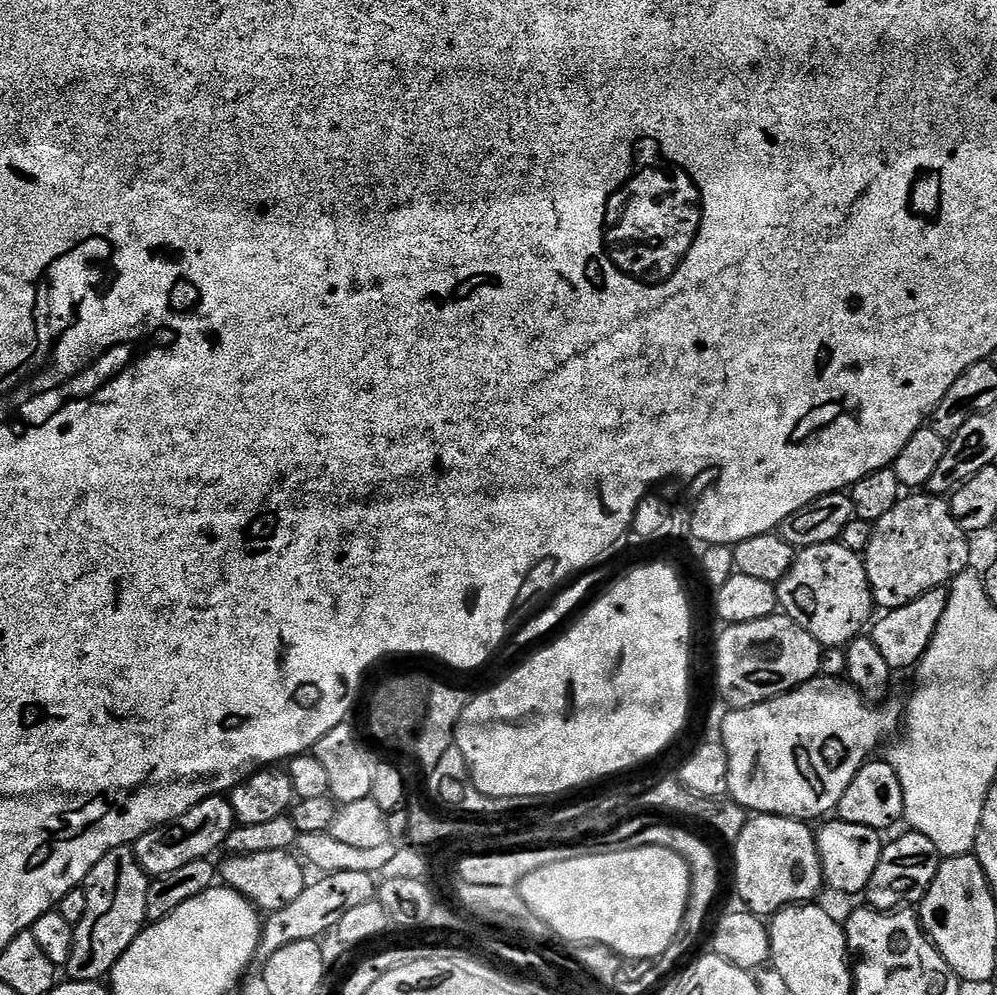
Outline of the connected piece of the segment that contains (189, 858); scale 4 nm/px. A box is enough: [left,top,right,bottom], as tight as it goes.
[134,794,236,877]

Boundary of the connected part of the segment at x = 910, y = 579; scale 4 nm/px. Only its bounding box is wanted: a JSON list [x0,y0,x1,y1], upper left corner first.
[862,495,972,610]

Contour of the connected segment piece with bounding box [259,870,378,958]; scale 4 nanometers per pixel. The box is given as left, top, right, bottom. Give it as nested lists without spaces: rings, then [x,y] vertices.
[[[342,870],[321,875],[313,882],[305,883],[302,894],[290,902],[290,906],[282,906],[282,910],[267,913],[260,929],[259,955],[267,958],[274,955],[282,946],[290,946],[290,942],[299,940],[321,939],[323,932],[331,933],[336,924],[350,910],[377,899],[378,880],[373,873],[362,873],[355,870]]]

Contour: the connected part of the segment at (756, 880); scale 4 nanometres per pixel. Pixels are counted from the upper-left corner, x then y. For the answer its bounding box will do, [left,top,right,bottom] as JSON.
[734,814,825,918]

